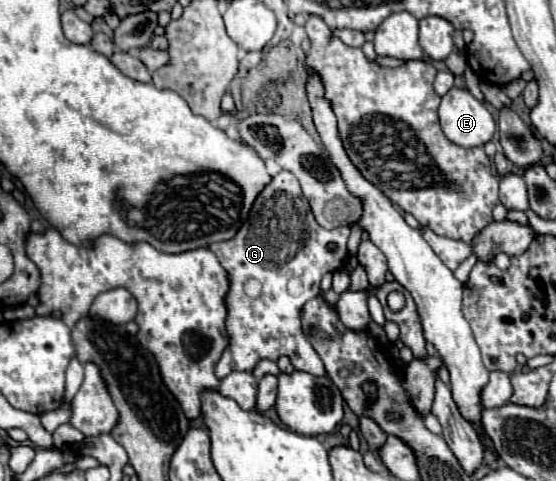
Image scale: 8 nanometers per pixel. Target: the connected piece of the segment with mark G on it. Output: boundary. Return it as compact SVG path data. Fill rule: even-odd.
M280 171L258 193L246 223L238 229L238 235L210 245L230 277L230 293L226 299L226 329L230 335L230 347L216 365L216 375L220 379L224 379L230 371L252 373L258 361L278 361L280 355L288 355L292 365L300 371L326 375L318 353L312 349L302 331L300 309L308 299L314 299L320 293L322 275L338 271L346 263L348 237L350 227L336 227L332 231L318 227L298 179L290 175L290 171ZM328 243L336 243L334 253L326 249ZM250 279L260 283L260 293L256 297L246 293L244 285Z

